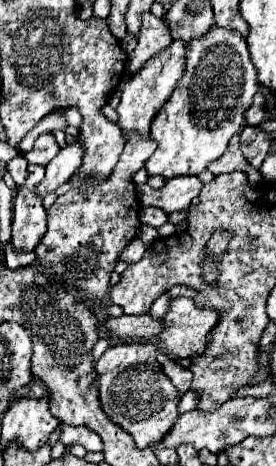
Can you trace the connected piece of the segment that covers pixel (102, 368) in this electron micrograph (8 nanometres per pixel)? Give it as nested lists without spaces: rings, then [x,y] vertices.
[[[151,342],[145,344],[117,344],[109,346],[95,364],[97,378],[93,386],[99,390],[103,412],[111,422],[127,430],[139,448],[147,448],[151,442],[161,440],[177,420],[179,394],[171,380],[163,374],[157,362],[157,348]]]

